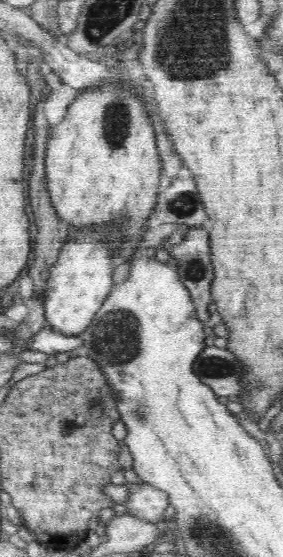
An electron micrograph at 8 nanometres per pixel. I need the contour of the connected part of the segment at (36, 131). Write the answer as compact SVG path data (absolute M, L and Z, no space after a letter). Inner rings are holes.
M45 98L36 105L35 113L33 113L33 154L34 164L31 169L31 177L28 181L29 186L29 199L32 207L31 217L34 216L35 225L37 225L37 235L35 241L35 261L29 269L30 276L34 279L34 292L31 296L43 297L43 293L46 290L47 279L50 275L51 266L57 261L59 251L61 251L61 245L63 245L63 239L61 239L61 225L59 225L59 217L55 217L55 208L51 205L51 196L49 196L49 190L47 189L46 173L45 173L45 157L46 157L46 143L49 138L49 132L51 126L49 119L45 116L44 107L47 103Z

